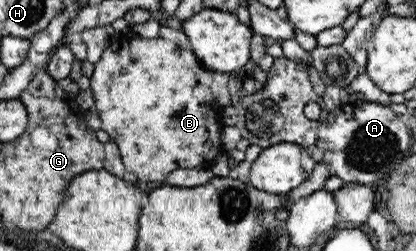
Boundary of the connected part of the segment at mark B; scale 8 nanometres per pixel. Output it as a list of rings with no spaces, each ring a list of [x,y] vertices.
[[[138,36],[134,39],[128,39],[128,41],[120,40],[120,37],[115,37],[110,45],[106,45],[106,49],[102,51],[100,59],[93,65],[94,70],[90,75],[90,91],[94,96],[94,108],[97,111],[97,115],[102,120],[101,127],[103,130],[114,140],[114,143],[118,146],[120,157],[122,158],[126,169],[133,173],[137,178],[137,183],[146,183],[147,181],[160,181],[164,182],[165,177],[176,169],[210,169],[211,165],[216,162],[218,157],[224,153],[222,140],[220,140],[220,133],[223,127],[222,124],[222,110],[223,107],[218,105],[218,101],[215,101],[214,94],[211,92],[210,83],[212,81],[212,72],[204,69],[196,59],[194,54],[186,52],[180,49],[180,47],[162,37],[158,36],[154,39],[142,38]]]

